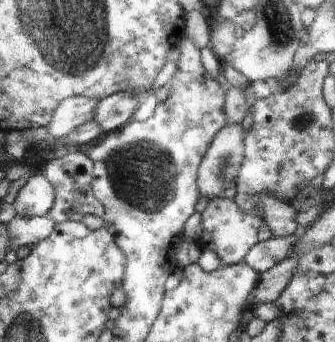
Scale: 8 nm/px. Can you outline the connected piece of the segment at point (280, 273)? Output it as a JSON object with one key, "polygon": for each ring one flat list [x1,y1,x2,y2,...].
{"polygon":[[291,256,280,261,267,272,263,272,255,291,257,294,256,303,276,301,299,268,298,261]]}

